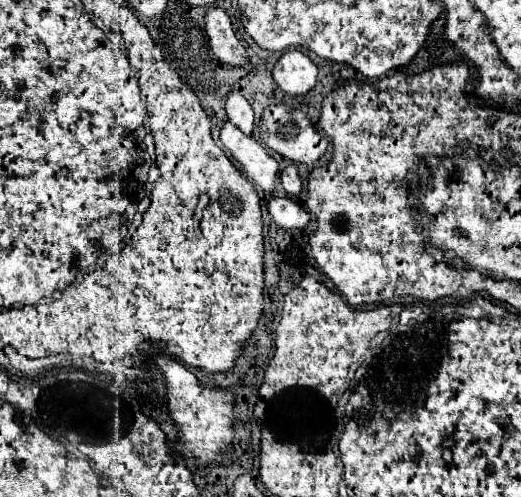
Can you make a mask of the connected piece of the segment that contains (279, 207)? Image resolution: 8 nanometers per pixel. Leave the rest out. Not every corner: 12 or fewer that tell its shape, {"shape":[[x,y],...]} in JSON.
{"shape":[[271,196],[267,210],[281,228],[305,230],[309,212],[295,200]]}

